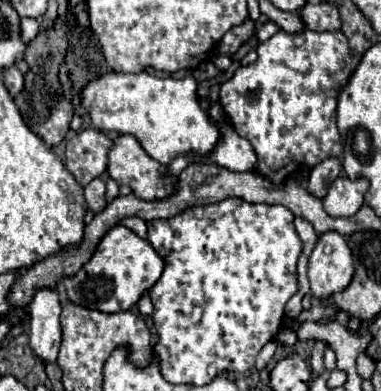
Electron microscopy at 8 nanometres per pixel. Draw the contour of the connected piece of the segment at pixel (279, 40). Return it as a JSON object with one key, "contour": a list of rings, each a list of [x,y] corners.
{"contour":[[[306,29],[300,35],[290,35],[278,31],[274,37],[258,45],[258,59],[246,67],[238,67],[234,75],[220,87],[220,105],[234,125],[236,133],[246,137],[257,157],[256,171],[273,183],[281,182],[284,176],[282,167],[291,163],[291,173],[302,167],[311,169],[326,157],[340,157],[342,143],[336,127],[336,105],[340,89],[348,83],[352,75],[348,39],[342,31],[316,33]]]}

